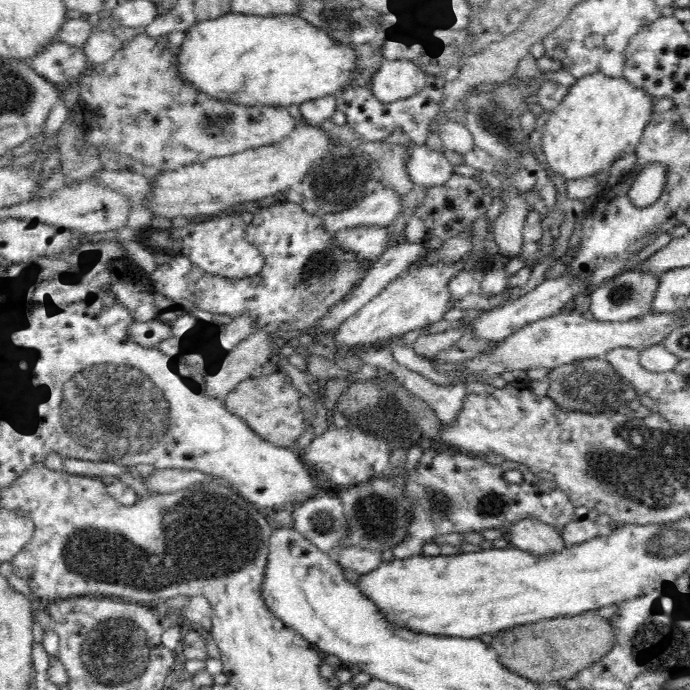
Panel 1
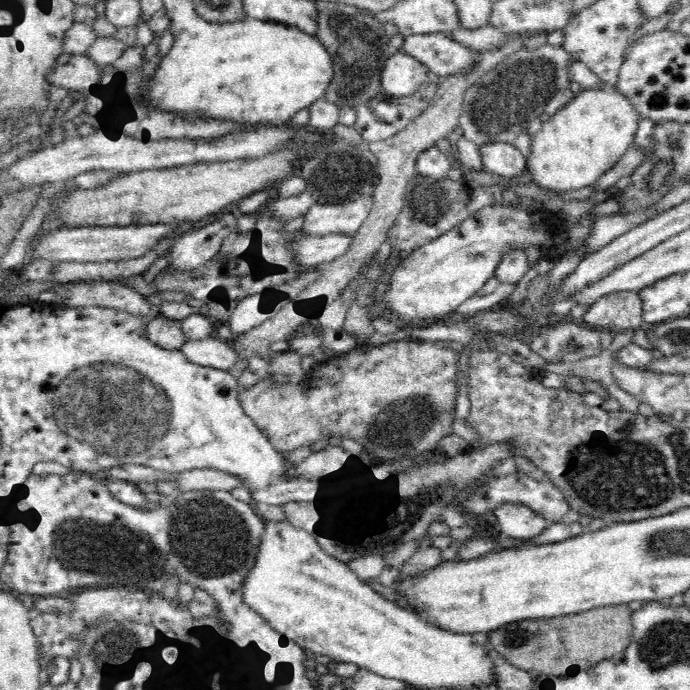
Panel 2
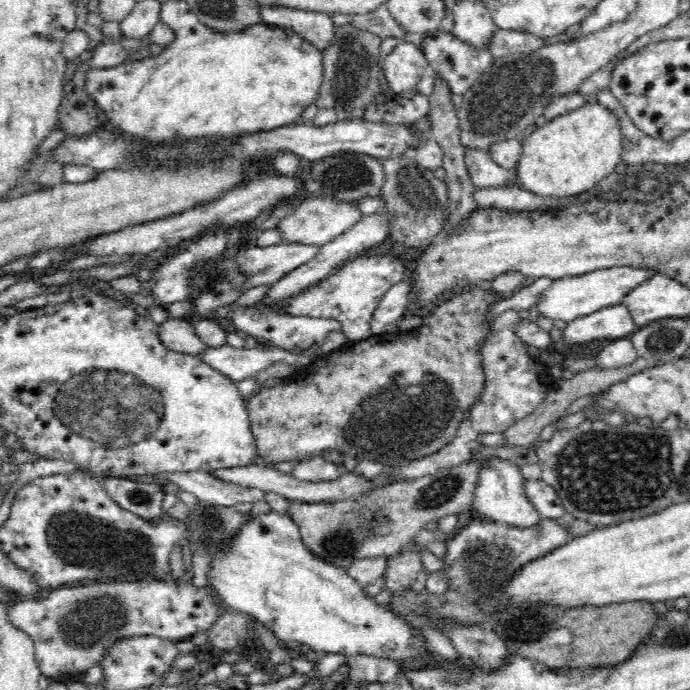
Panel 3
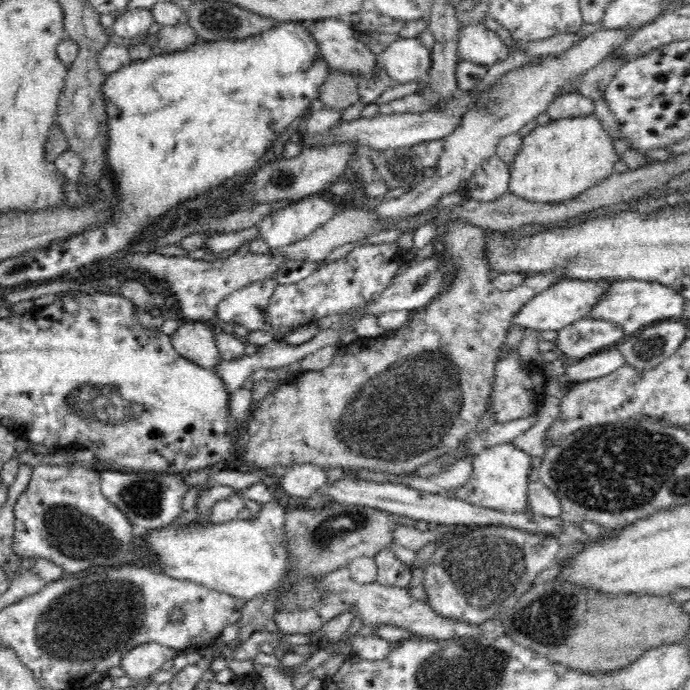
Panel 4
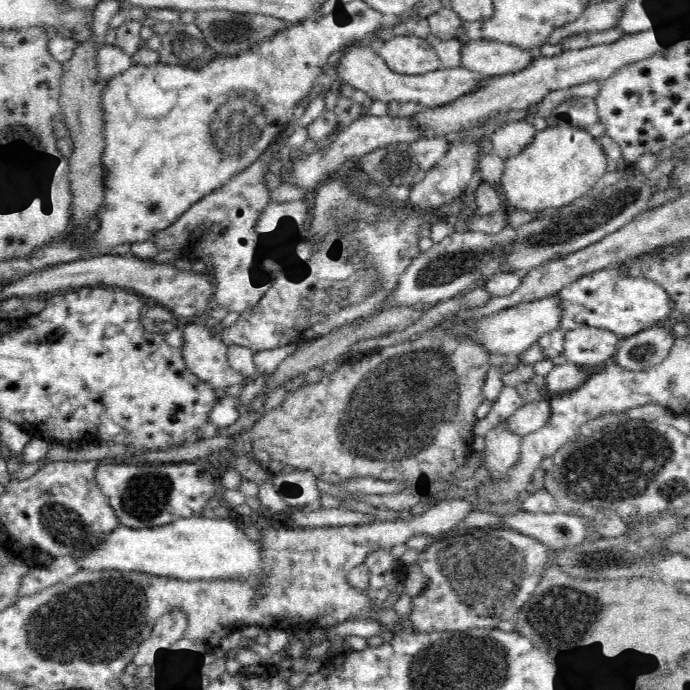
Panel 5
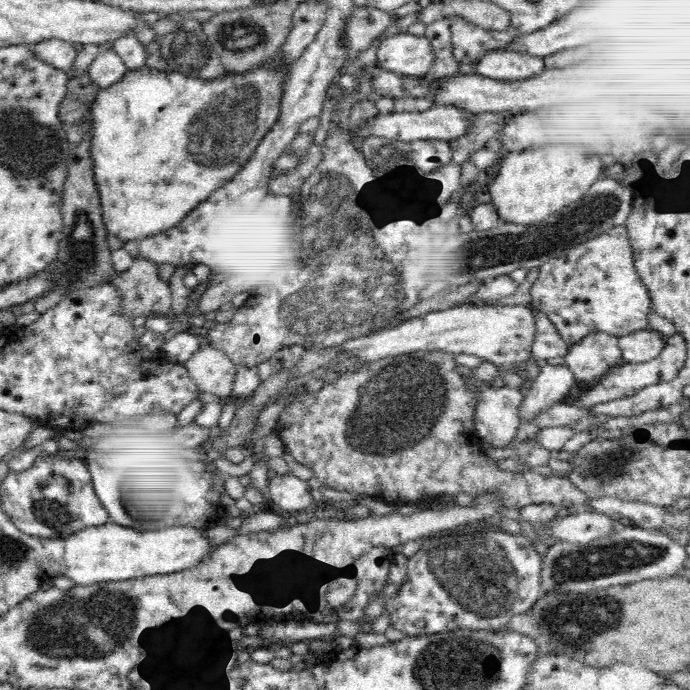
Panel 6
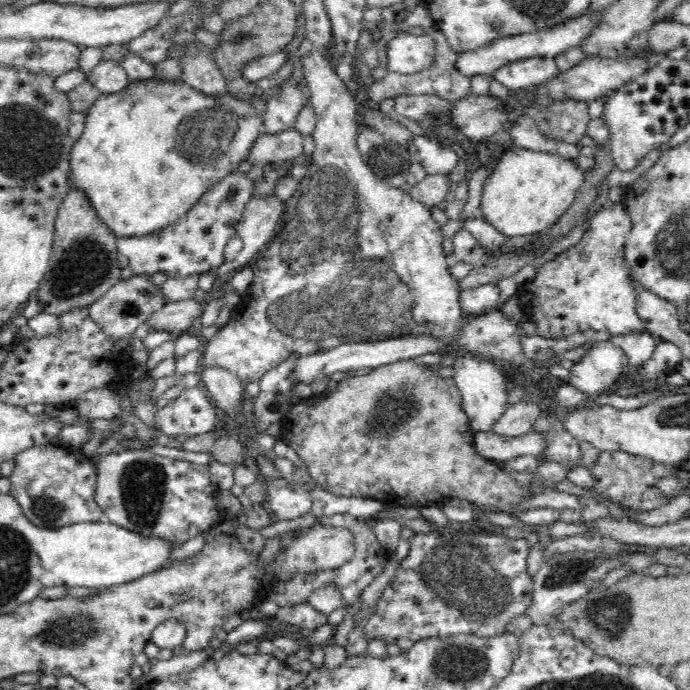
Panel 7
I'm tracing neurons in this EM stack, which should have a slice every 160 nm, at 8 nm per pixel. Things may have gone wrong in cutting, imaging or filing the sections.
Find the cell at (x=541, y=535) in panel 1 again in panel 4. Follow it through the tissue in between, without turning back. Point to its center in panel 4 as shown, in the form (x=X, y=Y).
(x=500, y=477)

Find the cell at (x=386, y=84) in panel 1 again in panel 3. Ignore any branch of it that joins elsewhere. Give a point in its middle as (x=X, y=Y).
(x=404, y=67)

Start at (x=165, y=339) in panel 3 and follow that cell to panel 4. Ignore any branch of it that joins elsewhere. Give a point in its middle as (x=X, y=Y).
(x=195, y=341)

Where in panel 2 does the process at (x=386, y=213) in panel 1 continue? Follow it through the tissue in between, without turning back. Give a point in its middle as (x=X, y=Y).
(x=322, y=220)

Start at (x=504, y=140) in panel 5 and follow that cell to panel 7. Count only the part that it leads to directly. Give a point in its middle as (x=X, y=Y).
(x=526, y=135)

